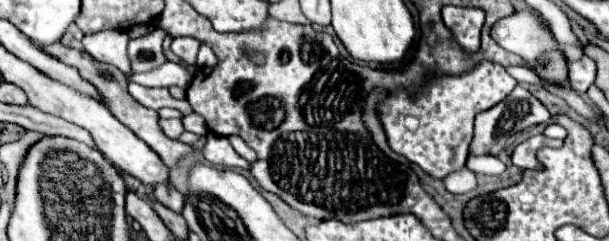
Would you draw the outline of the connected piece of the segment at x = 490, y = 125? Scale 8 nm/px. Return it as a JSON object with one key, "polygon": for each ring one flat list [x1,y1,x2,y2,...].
{"polygon":[[517,85,501,103,497,103,495,107,491,107,475,117,475,137,473,137,469,153,471,155,499,155,505,149,505,141,513,133,527,129,529,125,545,123,549,119,551,119,549,111,527,89]]}

